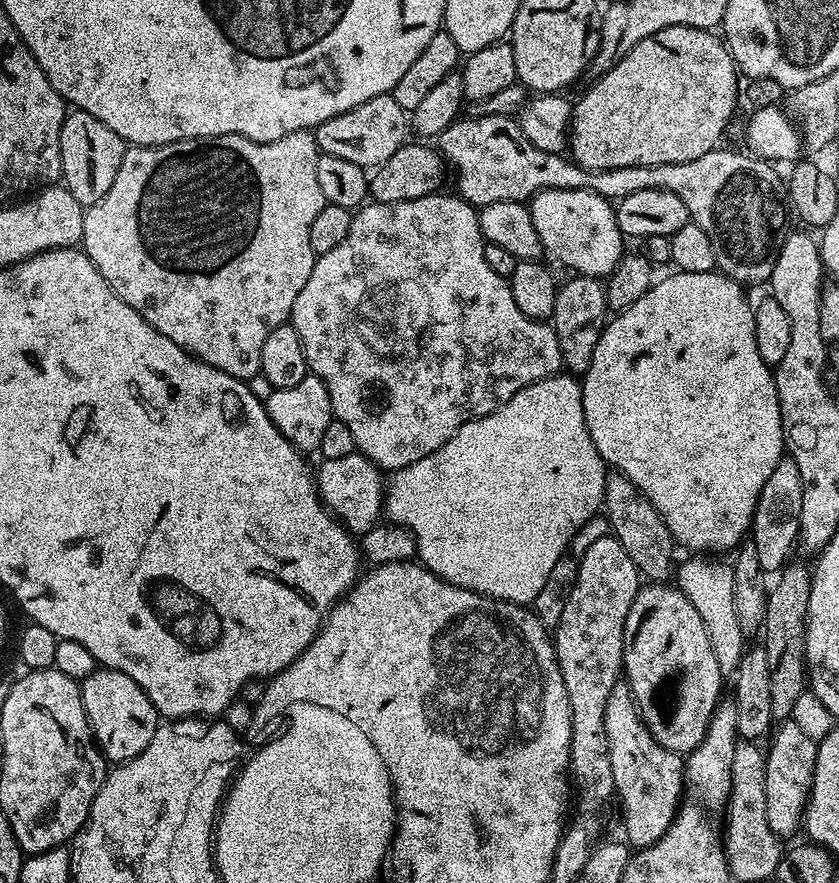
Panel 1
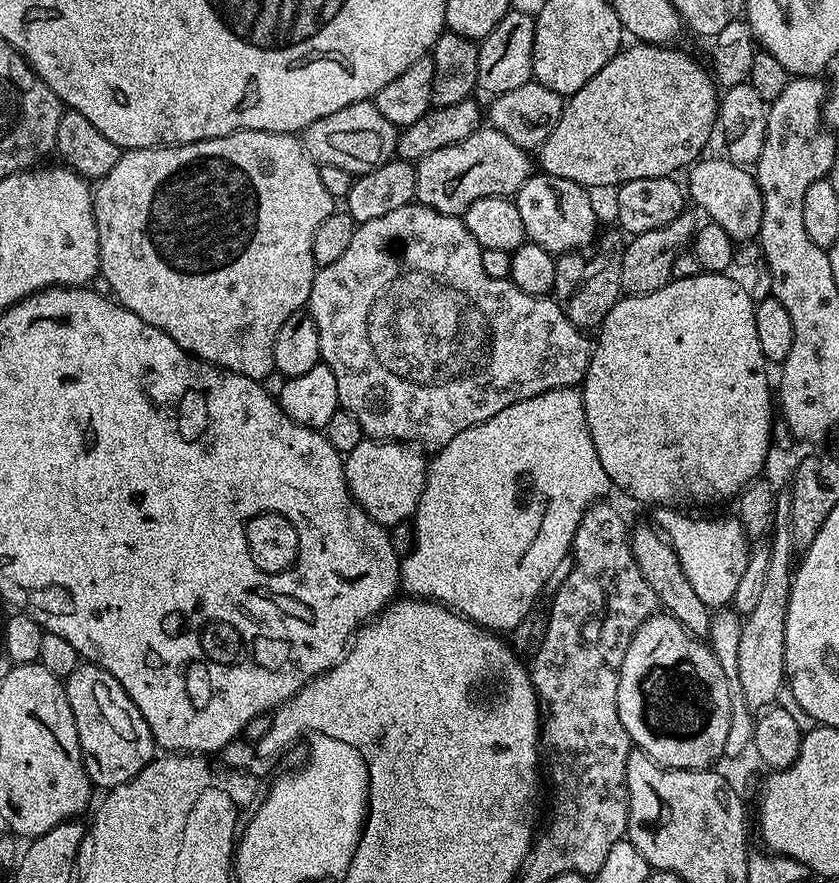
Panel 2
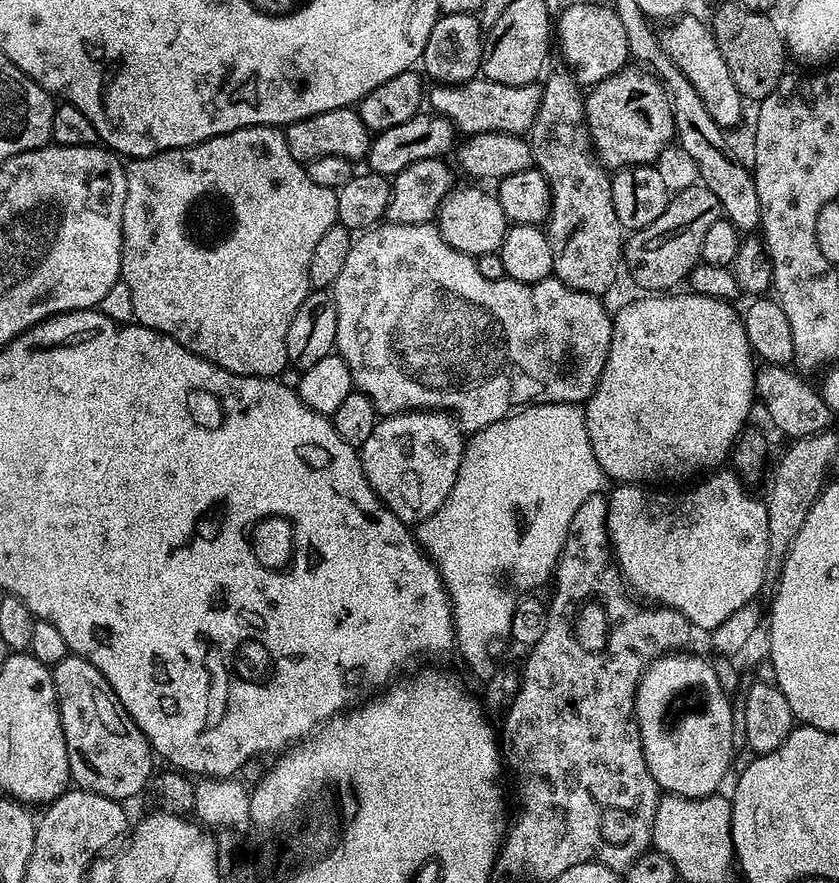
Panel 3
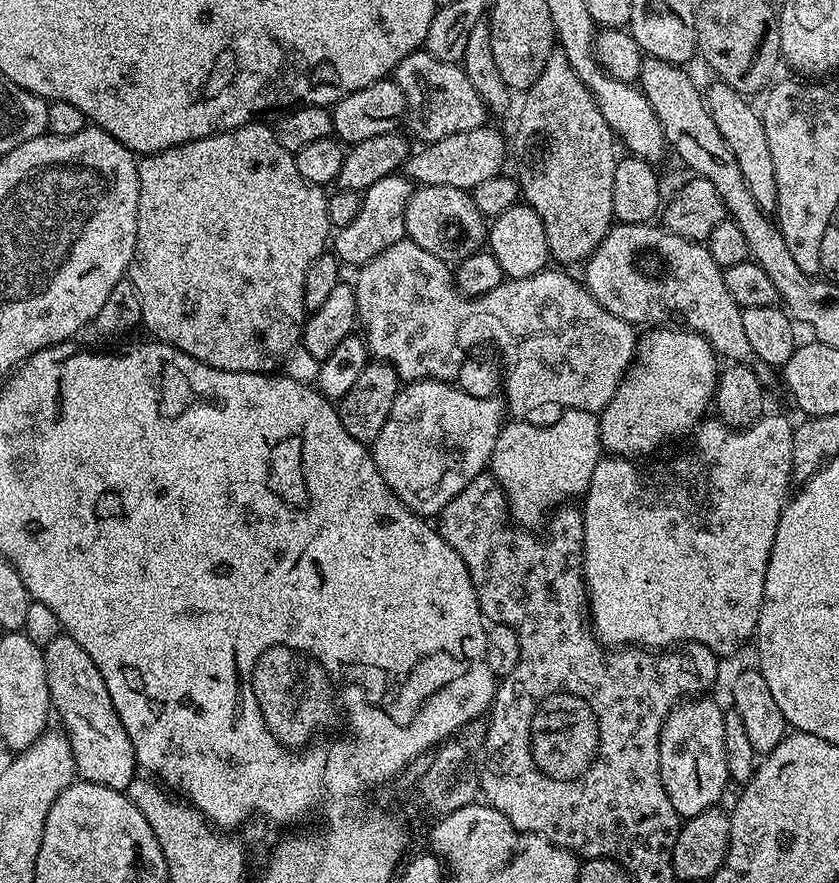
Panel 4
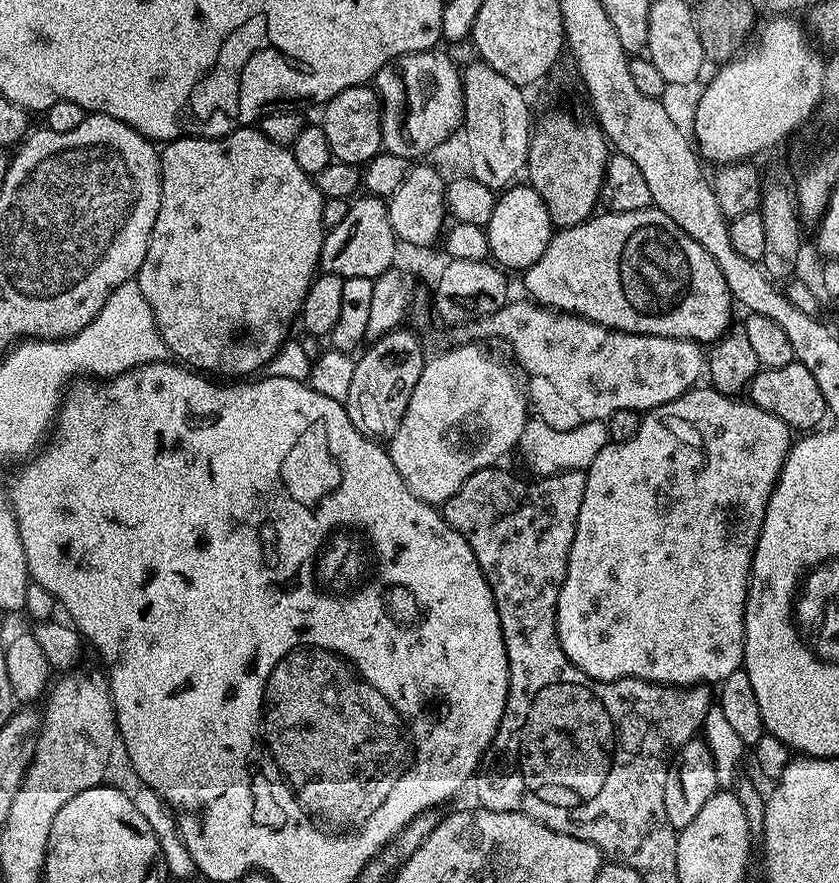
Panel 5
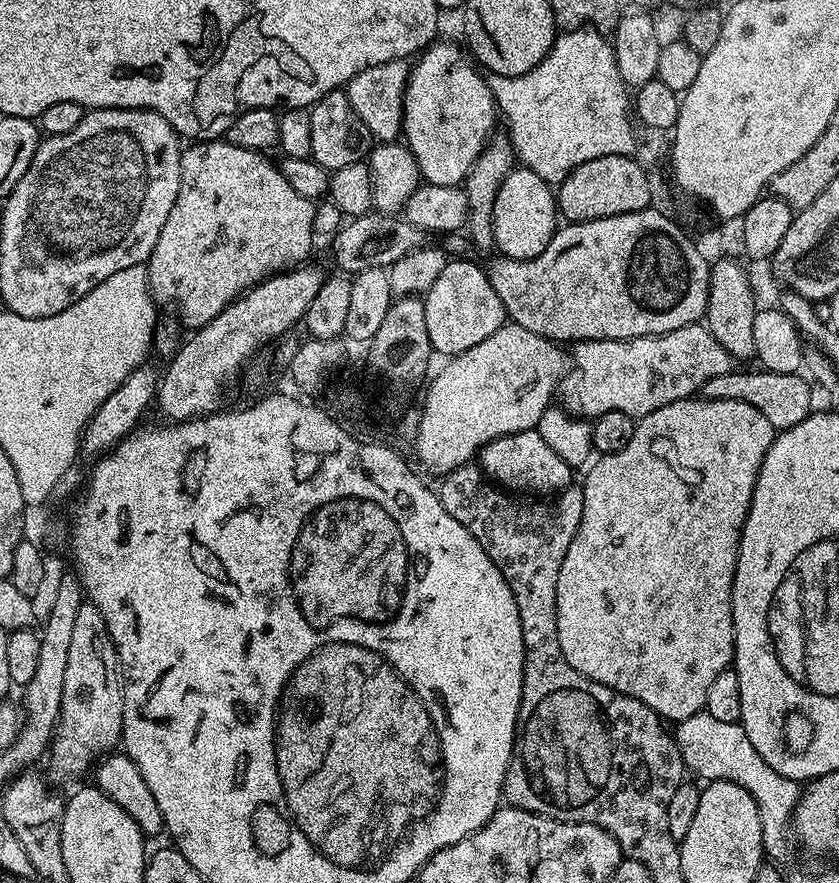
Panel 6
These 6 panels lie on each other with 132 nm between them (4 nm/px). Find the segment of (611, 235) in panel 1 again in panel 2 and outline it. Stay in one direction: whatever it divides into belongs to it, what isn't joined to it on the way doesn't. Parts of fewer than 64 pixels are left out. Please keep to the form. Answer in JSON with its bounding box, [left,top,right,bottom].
[514,174,597,254]

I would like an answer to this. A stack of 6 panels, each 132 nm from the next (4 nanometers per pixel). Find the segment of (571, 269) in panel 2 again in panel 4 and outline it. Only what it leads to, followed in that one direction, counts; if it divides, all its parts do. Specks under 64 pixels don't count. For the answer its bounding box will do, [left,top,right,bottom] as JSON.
[510,48,618,266]

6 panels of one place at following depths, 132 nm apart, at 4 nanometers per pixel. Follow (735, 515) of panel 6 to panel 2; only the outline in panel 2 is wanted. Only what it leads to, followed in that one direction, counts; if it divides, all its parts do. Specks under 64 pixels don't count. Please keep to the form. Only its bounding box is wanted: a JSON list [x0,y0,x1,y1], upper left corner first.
[655,506,750,610]

